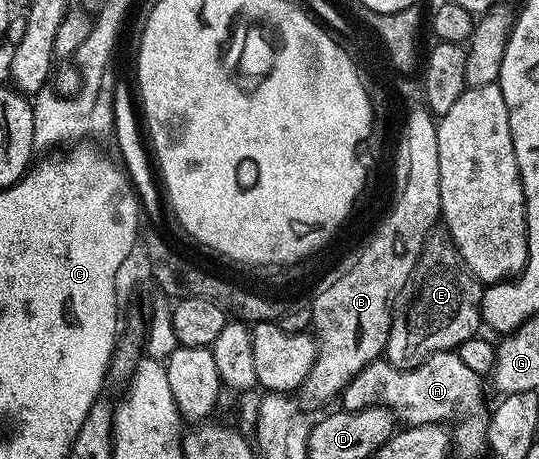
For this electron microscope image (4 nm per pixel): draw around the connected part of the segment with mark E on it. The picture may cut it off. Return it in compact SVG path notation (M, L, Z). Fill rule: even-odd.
M445 232L432 233L395 302L385 361L398 370L412 370L430 354L454 351L465 340L476 337L481 327L479 302L483 291L479 279L464 266L459 251L451 245L449 235Z

